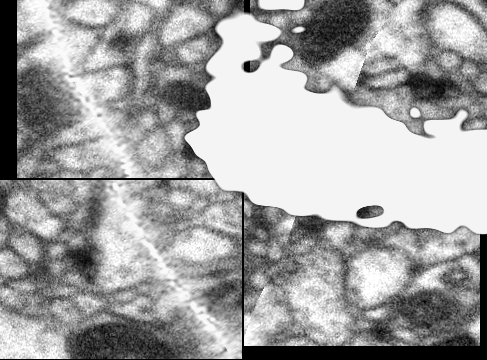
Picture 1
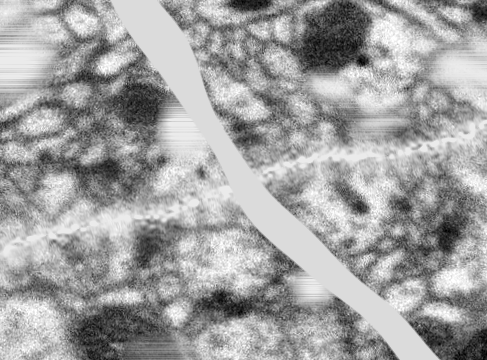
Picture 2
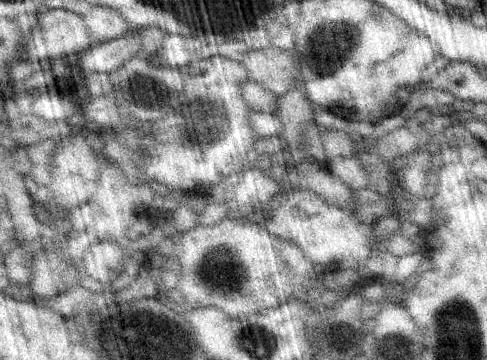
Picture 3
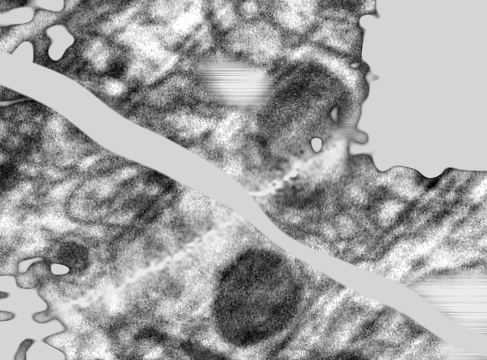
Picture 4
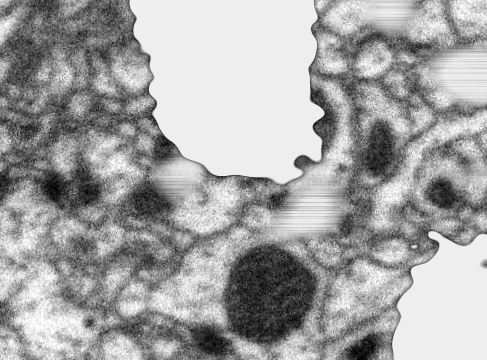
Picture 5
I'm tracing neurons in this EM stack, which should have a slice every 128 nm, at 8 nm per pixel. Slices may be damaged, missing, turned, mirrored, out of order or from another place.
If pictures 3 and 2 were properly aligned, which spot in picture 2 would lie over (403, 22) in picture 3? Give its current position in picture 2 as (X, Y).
(400, 21)

